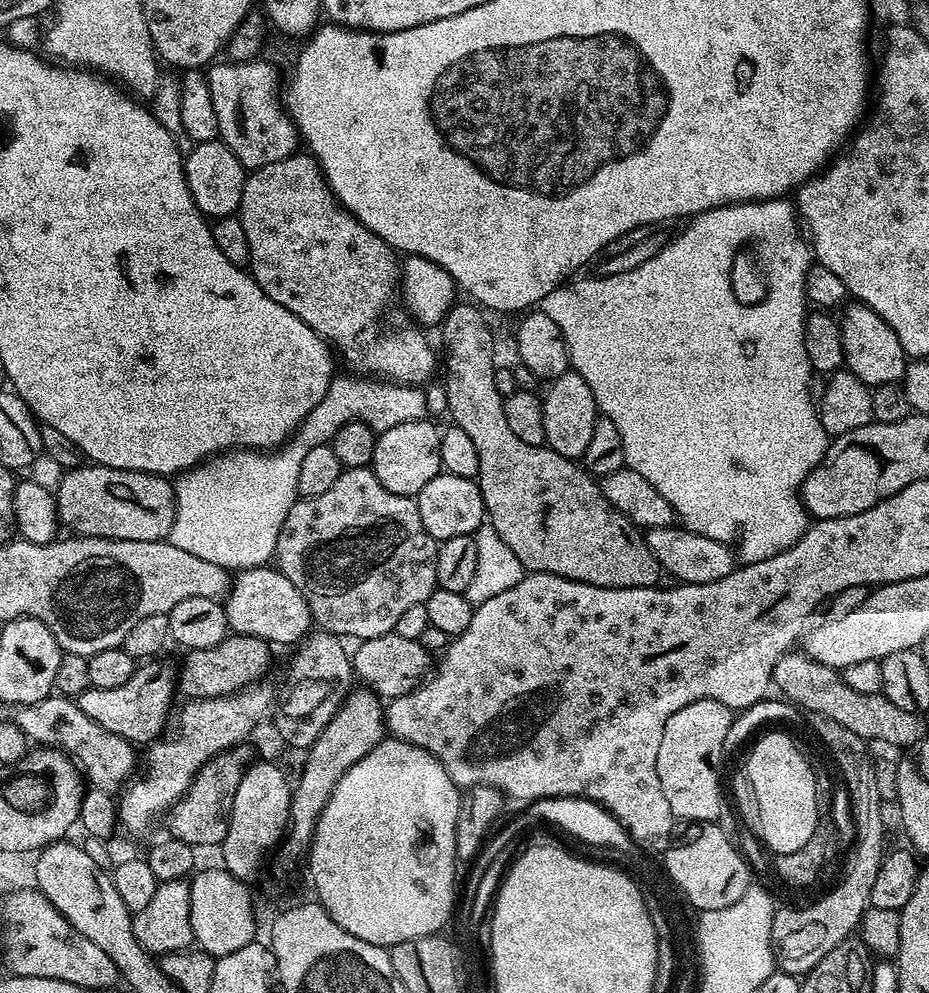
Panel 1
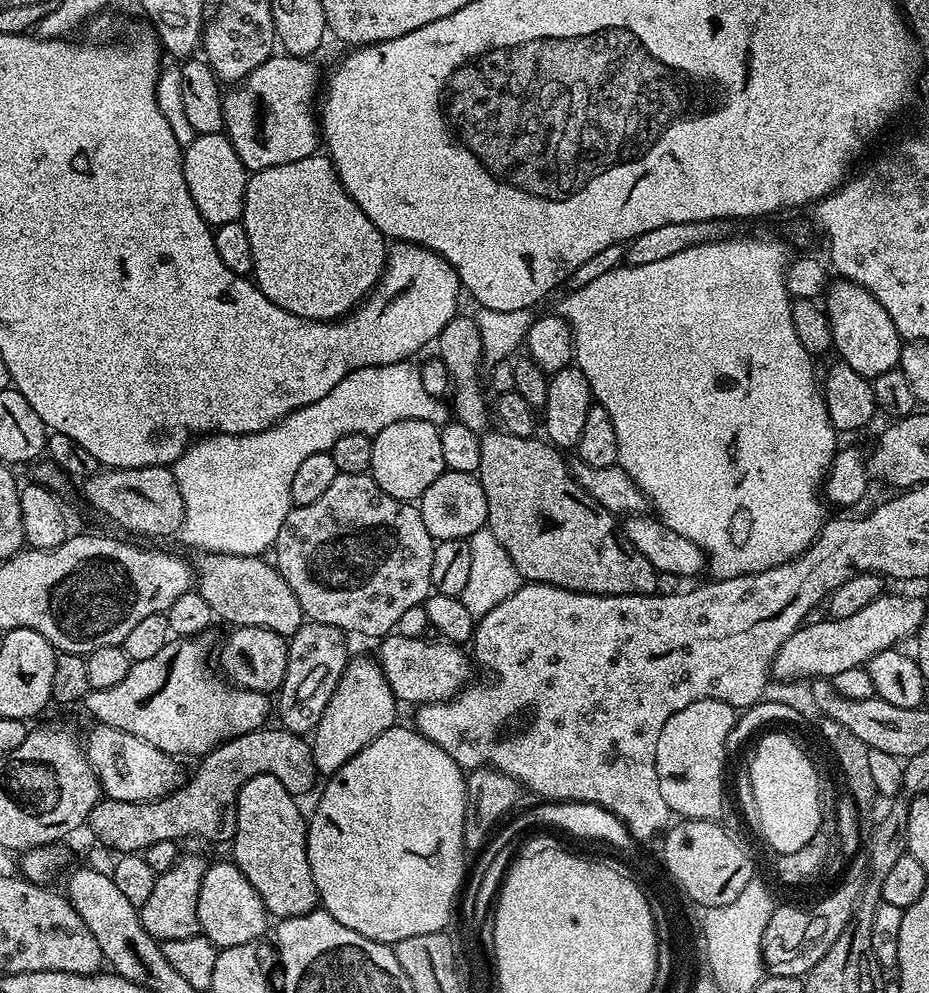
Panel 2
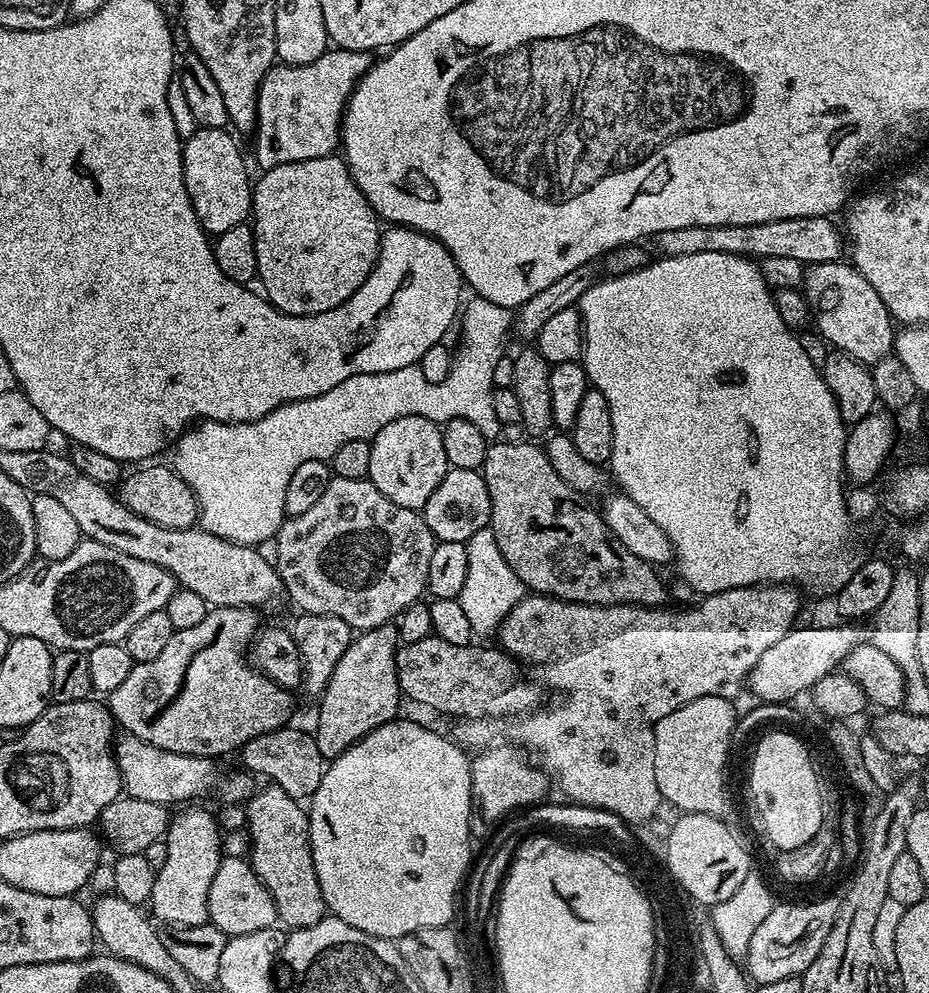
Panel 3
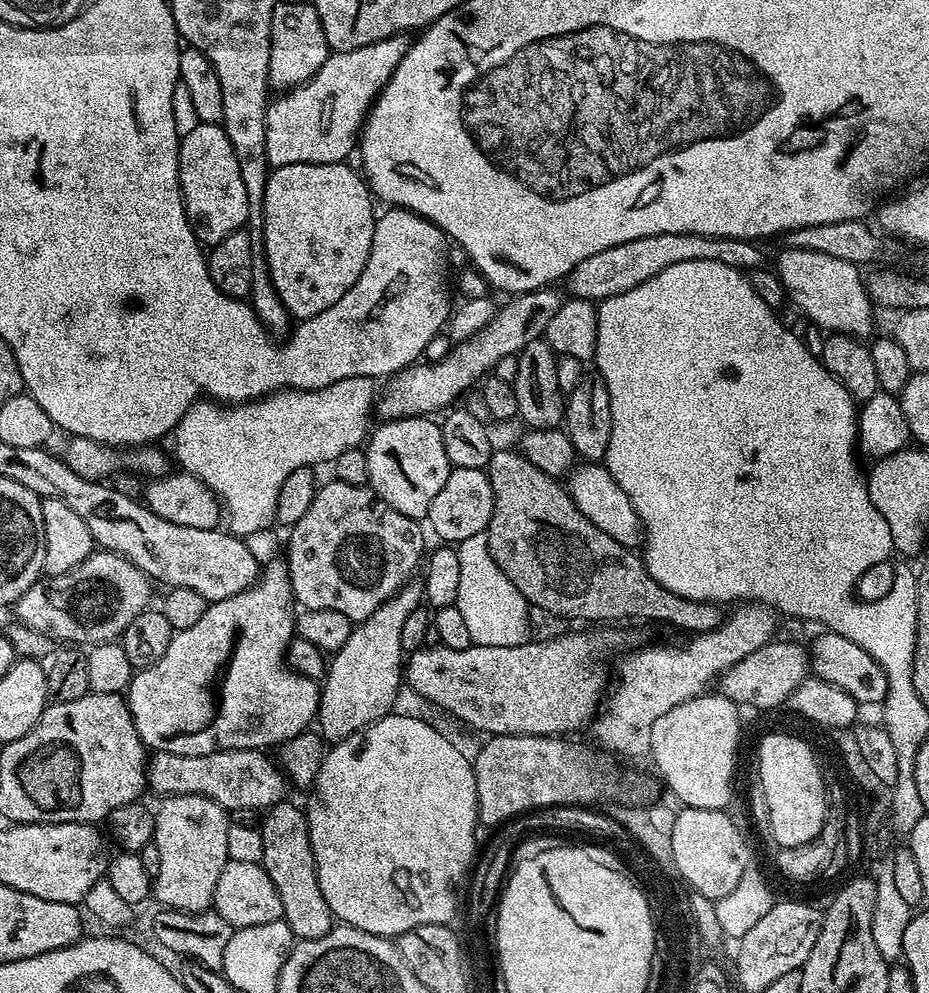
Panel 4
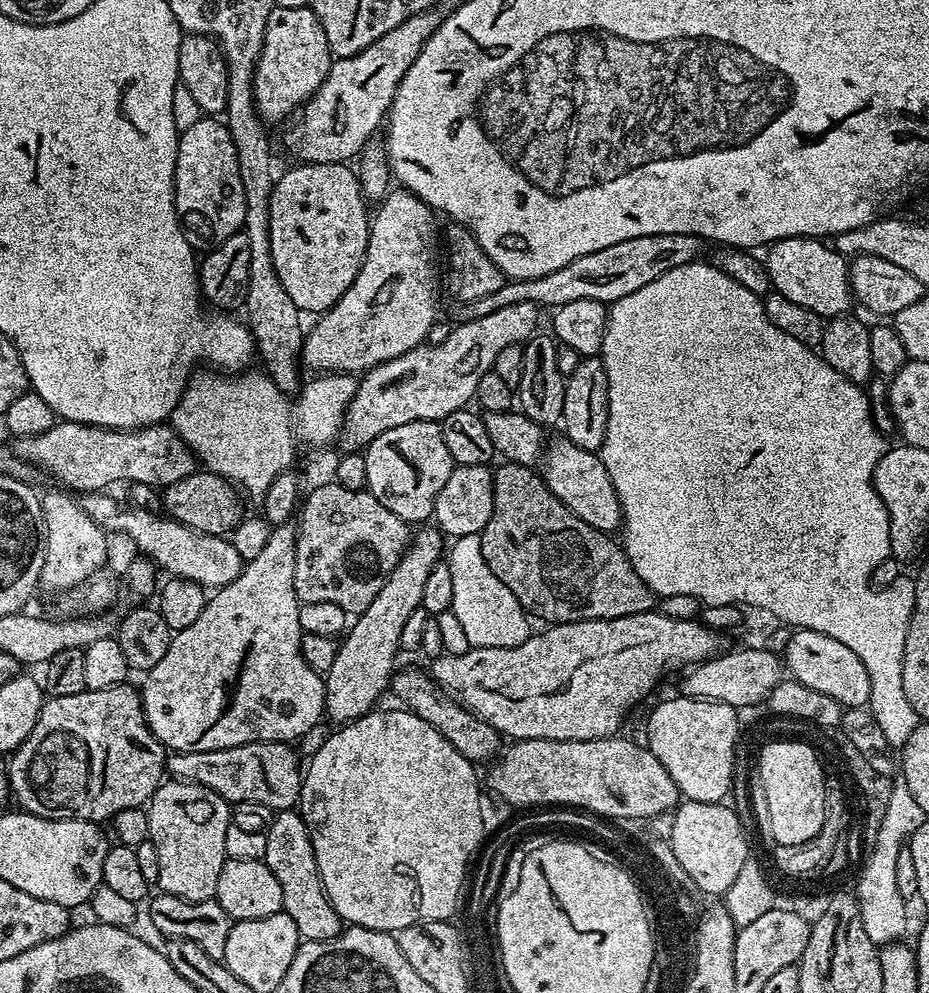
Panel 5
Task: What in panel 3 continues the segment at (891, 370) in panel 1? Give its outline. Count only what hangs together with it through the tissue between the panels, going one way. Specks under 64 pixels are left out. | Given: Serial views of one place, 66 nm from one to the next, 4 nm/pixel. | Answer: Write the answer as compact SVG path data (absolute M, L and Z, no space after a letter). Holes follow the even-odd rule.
M835 260L811 265L804 273L802 291L814 313L814 328L816 324L821 338L829 340L835 351L845 352L858 363L869 366L892 352L892 315L882 298L878 298L878 290L851 263Z

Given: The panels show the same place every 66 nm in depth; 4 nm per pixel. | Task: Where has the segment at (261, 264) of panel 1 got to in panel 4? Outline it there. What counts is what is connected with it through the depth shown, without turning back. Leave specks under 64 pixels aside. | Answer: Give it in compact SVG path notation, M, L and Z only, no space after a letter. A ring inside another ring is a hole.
M348 162L343 164L291 164L281 168L272 168L269 171L266 194L264 195L264 261L268 263L268 273L278 298L282 298L282 306L286 306L289 317L295 318L297 321L309 320L311 316L322 314L322 310L330 310L330 306L334 306L334 302L338 302L338 298L342 298L342 294L346 294L346 290L350 290L350 286L354 286L354 282L358 282L358 274L362 274L362 270L370 258L370 246L374 242L378 212L377 209L372 209L374 197L372 189L368 186L368 181L357 169L355 172L350 165L351 163Z

